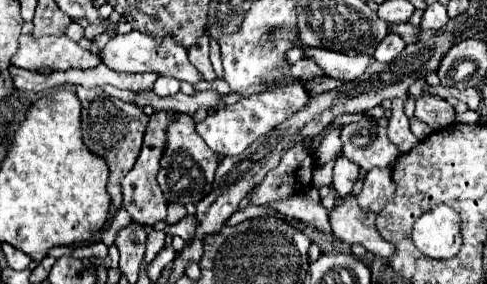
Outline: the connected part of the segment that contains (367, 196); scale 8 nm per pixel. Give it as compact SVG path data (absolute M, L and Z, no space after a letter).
M375 167L367 173L357 203L363 211L381 213L385 203L393 197L393 191L397 191L397 183L393 181L391 167Z

